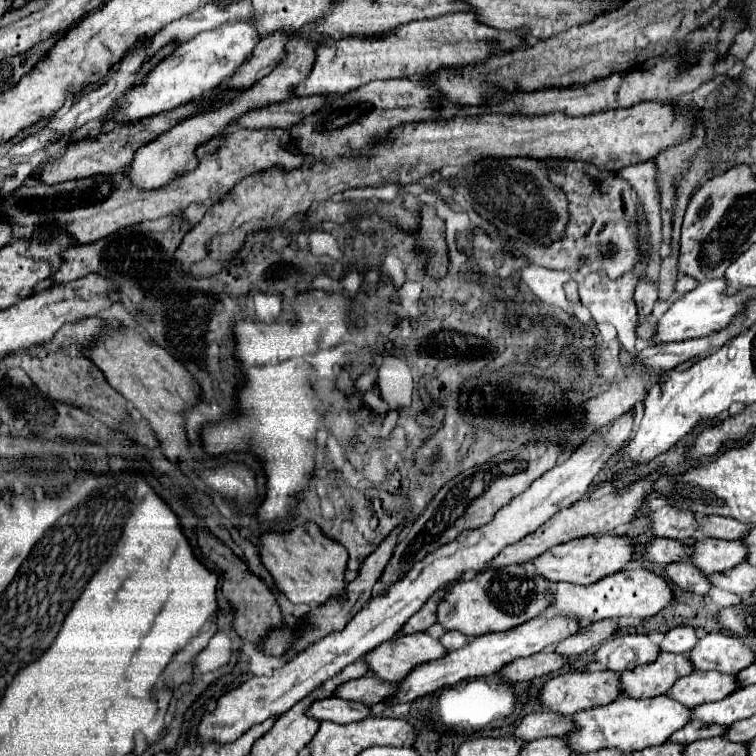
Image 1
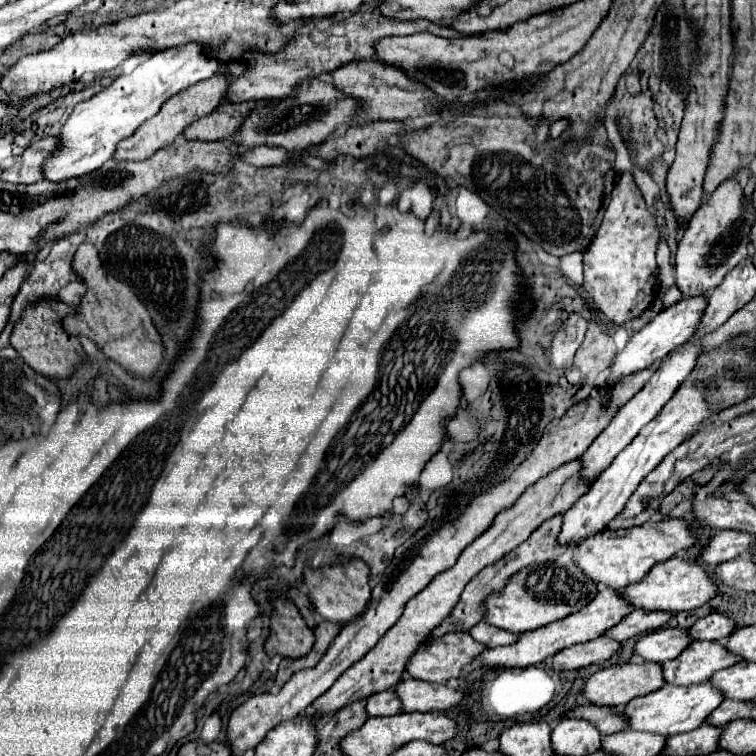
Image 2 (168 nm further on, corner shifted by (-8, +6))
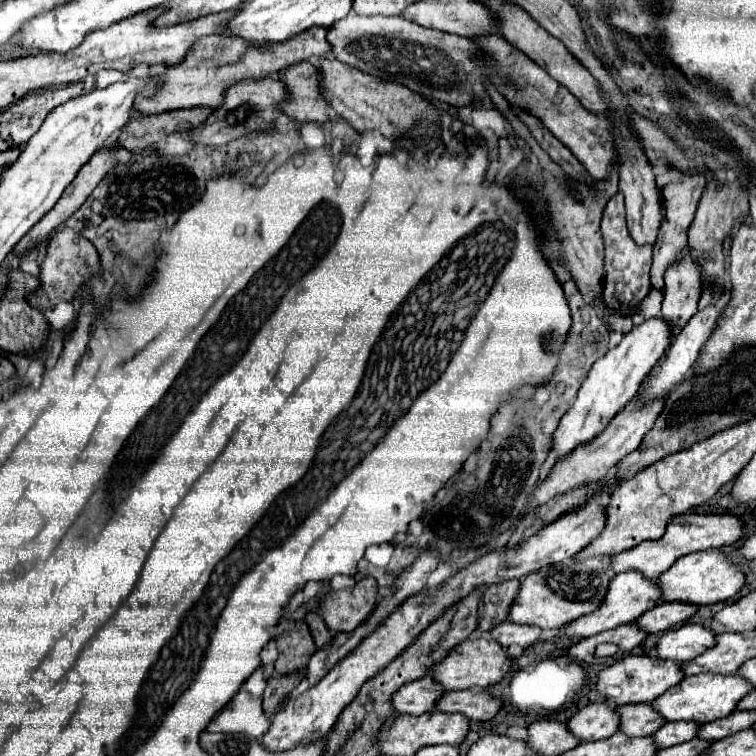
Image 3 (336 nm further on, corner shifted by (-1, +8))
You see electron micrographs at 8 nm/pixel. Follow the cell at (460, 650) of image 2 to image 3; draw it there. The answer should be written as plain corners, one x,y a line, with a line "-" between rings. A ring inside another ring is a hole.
480,636
468,638
466,642
460,642
460,646
454,646
454,650
450,650
450,654
442,662
438,662
438,666
434,666
428,676
432,676
440,686
444,686
444,690
466,690
472,686
488,688
490,684
500,682
508,670
510,660
504,654
502,646
488,636

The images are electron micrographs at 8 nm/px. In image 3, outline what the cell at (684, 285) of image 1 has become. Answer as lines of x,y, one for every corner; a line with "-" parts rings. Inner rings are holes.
650,290
650,294
642,300
638,312
632,316
634,320
634,326
638,326
640,322
648,320
648,318
654,318
660,314
660,304
662,304
662,290

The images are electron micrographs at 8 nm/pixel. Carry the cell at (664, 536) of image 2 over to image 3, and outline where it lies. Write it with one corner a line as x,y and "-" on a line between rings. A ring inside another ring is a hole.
678,514
670,518
666,526
666,534
658,542
642,542
634,546
634,550
626,550
622,554
610,556
610,568
614,574
626,572
626,570
638,570
644,574
644,578
656,580
662,572
666,572
680,556
686,556
690,552
700,552
708,548
722,548
728,544
734,544
738,538
742,538
742,522
728,514

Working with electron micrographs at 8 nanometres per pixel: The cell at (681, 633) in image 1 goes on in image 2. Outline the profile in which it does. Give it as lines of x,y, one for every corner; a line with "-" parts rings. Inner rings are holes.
713,612
713,614
697,620
697,624
689,630
689,634
695,636
697,640
701,638
701,640
721,640
721,642
725,642
735,630
737,630
737,624
731,618
727,618
719,612

